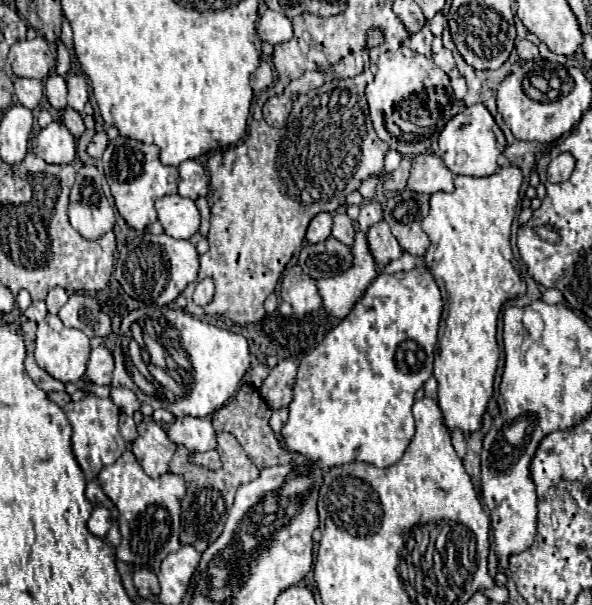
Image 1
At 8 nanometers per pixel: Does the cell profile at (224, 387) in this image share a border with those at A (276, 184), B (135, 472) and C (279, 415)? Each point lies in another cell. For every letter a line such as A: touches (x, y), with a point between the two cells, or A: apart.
A: touches (193, 314)
B: apart
C: apart

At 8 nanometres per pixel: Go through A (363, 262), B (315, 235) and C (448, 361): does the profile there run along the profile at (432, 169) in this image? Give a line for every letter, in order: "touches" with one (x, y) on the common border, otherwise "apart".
A: apart
B: apart
C: touches (446, 191)

